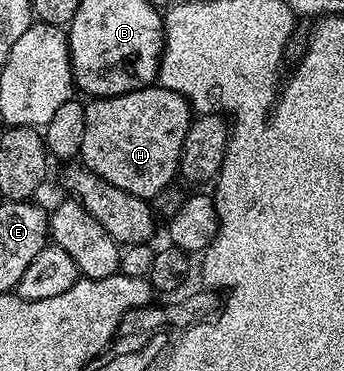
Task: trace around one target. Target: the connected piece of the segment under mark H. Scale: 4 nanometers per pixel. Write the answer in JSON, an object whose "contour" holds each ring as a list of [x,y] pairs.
{"contour":[[[151,85],[127,95],[91,98],[85,109],[80,156],[86,162],[85,170],[147,201],[175,182],[184,137],[192,122],[192,108],[183,95]]]}

